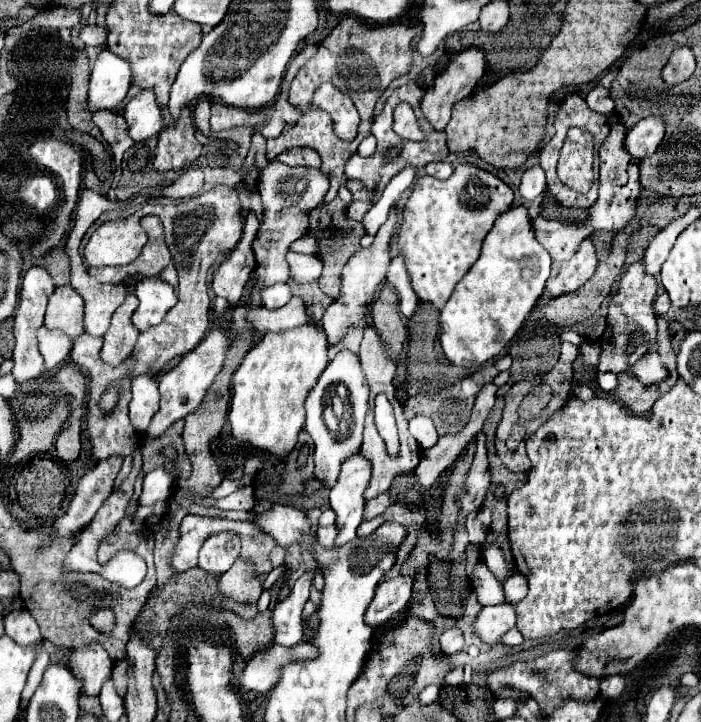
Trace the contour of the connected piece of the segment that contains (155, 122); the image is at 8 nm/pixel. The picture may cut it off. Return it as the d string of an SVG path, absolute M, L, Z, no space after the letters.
M138 92L122 110L126 120L128 136L134 142L146 142L160 130L160 106L156 104L154 92Z

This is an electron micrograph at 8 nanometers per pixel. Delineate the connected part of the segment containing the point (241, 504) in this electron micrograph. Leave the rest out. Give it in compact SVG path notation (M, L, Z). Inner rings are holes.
M244 486L244 488L238 488L236 492L232 492L230 496L222 498L216 508L222 508L222 510L252 510L254 508L254 488L252 486Z

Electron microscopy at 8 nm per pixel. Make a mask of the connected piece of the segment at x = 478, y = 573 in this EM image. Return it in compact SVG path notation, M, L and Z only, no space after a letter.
M478 562L474 566L470 582L472 582L472 590L474 590L474 594L476 594L476 598L478 598L478 602L482 606L504 602L504 594L502 594L500 582L496 582L496 578L488 572L488 568L482 562Z

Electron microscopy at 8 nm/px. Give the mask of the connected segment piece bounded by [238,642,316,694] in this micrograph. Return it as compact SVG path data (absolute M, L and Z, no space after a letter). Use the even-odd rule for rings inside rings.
M272 642L264 650L254 652L246 660L246 666L242 668L242 672L238 676L238 690L264 694L278 680L280 664L286 664L292 660L304 660L304 658L312 658L312 656L316 656L316 648L308 642L300 642L290 648Z

